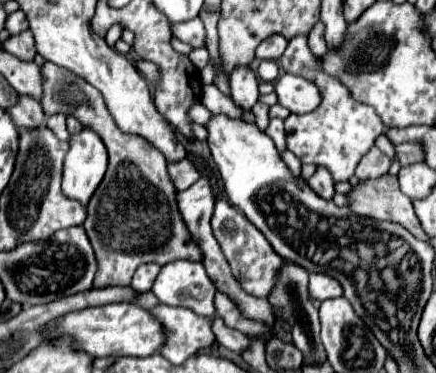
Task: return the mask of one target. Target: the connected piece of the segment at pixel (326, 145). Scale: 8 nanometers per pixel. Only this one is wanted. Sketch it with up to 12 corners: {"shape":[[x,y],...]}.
{"shape":[[307,35],[281,67],[321,89],[323,105],[285,119],[287,149],[349,181],[385,133],[373,107],[325,77]]}

